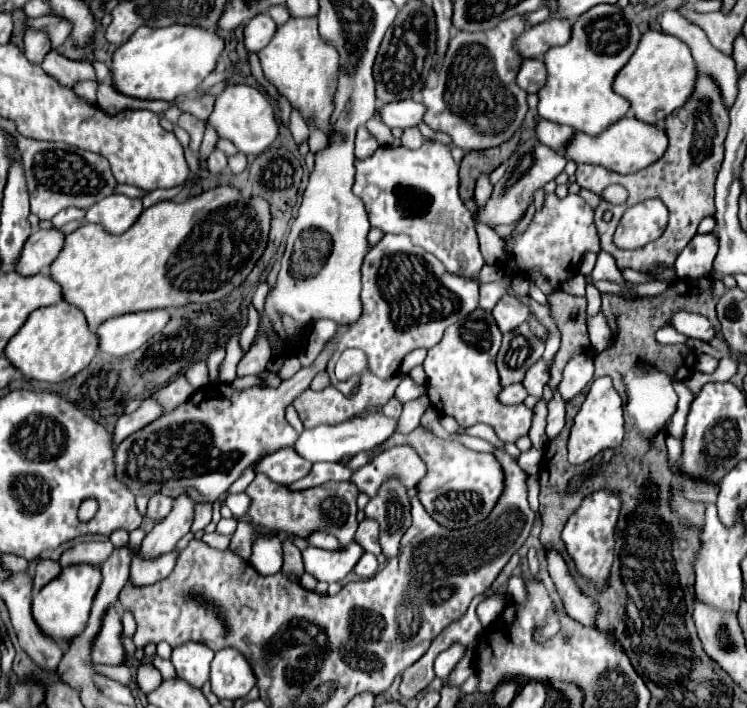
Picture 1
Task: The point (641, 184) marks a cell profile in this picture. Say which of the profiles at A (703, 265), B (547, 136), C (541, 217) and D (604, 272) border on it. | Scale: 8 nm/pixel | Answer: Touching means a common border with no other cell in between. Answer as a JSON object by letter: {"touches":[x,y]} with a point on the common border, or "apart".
{"A":{"touches":[682,249]},"B":"apart","C":{"touches":[596,229]},"D":{"touches":[612,256]}}

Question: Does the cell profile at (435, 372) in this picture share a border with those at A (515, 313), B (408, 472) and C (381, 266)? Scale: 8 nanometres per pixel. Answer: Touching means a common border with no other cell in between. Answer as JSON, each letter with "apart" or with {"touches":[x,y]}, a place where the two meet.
{"A":{"touches":[496,322]},"B":"apart","C":{"touches":[450,325]}}

